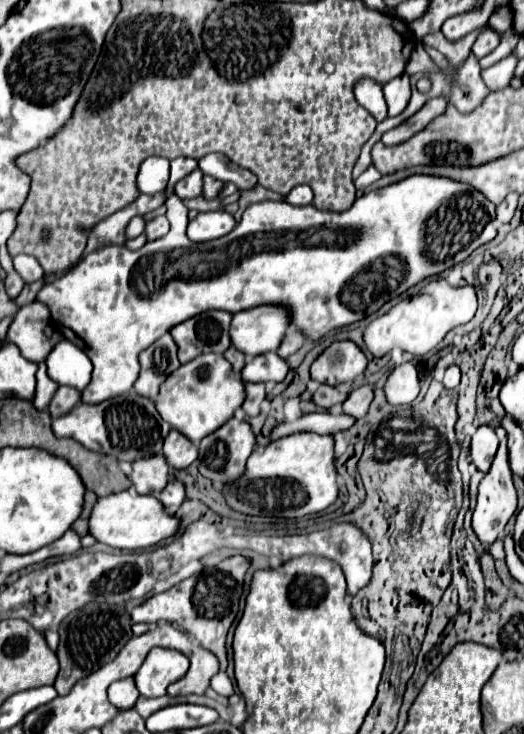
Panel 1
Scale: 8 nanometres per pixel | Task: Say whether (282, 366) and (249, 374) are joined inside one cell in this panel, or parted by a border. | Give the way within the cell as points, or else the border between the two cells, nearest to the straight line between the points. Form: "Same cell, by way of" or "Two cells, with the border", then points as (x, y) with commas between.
Same cell, by way of (265, 377)

